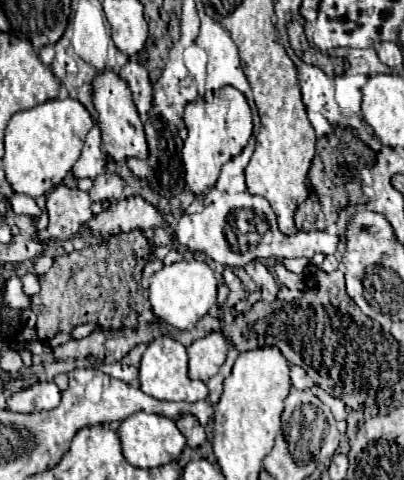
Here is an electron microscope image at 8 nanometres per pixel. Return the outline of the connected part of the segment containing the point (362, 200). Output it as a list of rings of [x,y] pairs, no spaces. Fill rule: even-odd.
[[[334,126],[330,136],[322,136],[316,142],[316,158],[310,170],[310,186],[314,190],[312,198],[302,202],[296,210],[296,228],[298,230],[314,230],[326,228],[336,222],[340,210],[350,204],[366,204],[366,194],[362,192],[362,166],[376,164],[376,152],[370,150],[360,138],[352,134],[352,130],[344,126]]]

